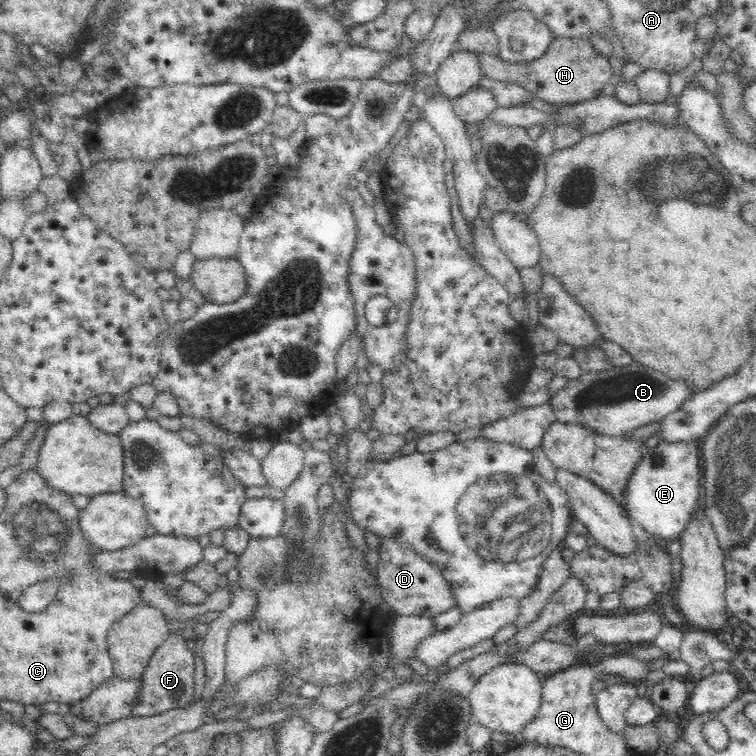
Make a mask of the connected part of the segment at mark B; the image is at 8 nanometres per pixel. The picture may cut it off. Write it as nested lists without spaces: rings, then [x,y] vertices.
[[[636,361],[626,366],[610,367],[596,372],[582,371],[576,378],[571,378],[566,386],[559,388],[547,402],[550,405],[555,422],[562,424],[583,424],[598,436],[626,436],[628,432],[642,428],[651,422],[659,422],[667,414],[676,412],[691,392],[681,380],[672,380],[665,374],[646,368]]]

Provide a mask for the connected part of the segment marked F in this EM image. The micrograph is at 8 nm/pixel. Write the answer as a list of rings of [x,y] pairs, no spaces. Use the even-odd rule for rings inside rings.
[[[180,630],[170,631],[166,640],[156,648],[146,670],[142,674],[142,690],[140,698],[132,708],[134,717],[149,717],[166,712],[170,709],[182,708],[194,698],[194,672],[196,657],[188,647]]]

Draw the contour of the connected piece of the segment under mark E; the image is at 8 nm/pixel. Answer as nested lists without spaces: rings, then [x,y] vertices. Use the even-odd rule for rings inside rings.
[[[659,442],[641,454],[628,478],[624,514],[644,535],[662,542],[677,539],[698,506],[700,466],[695,442]]]

